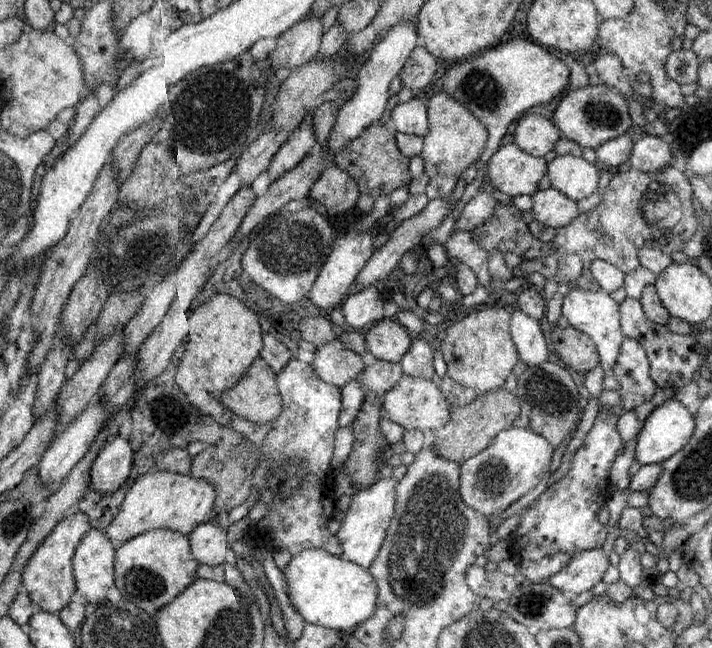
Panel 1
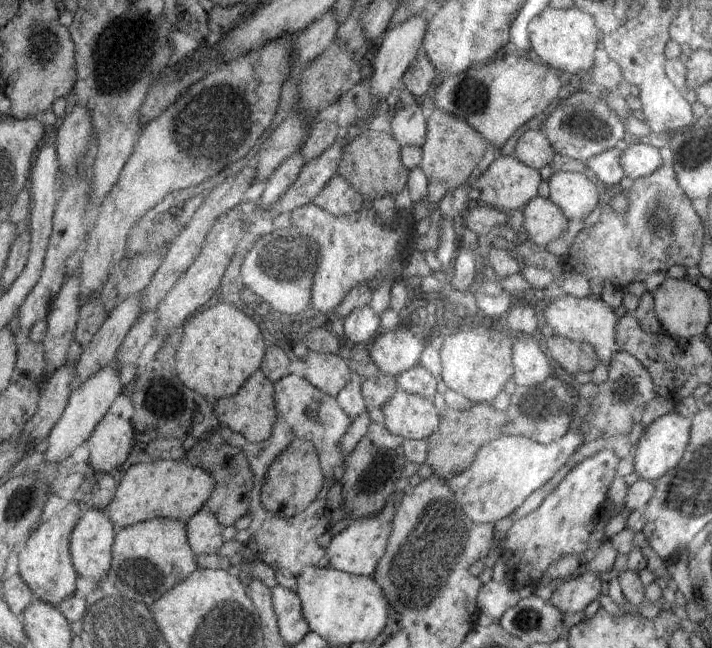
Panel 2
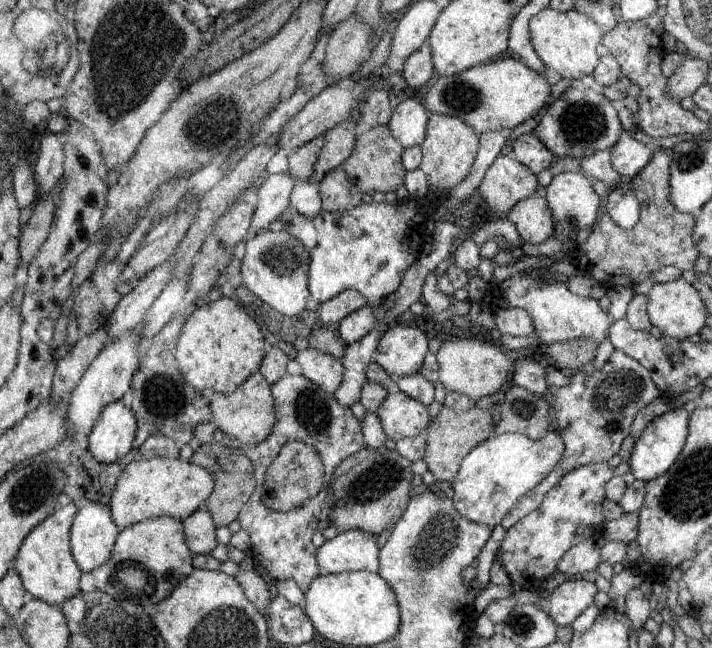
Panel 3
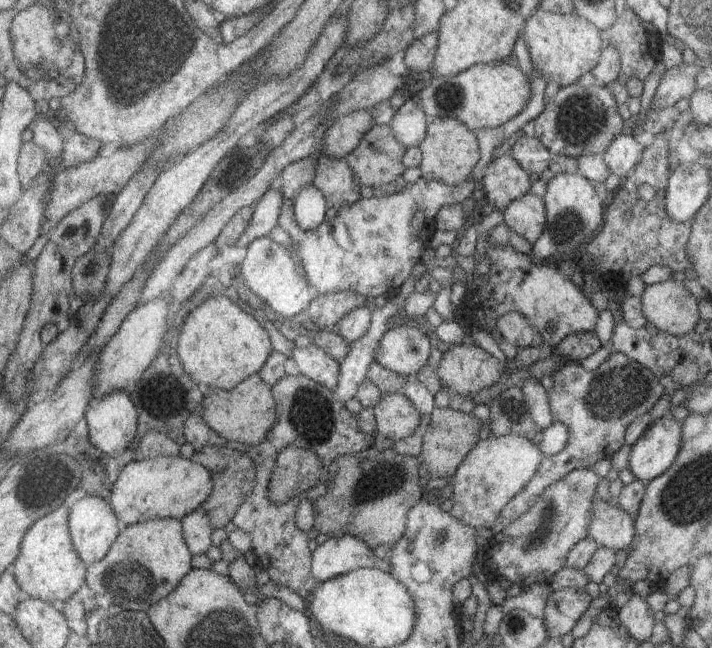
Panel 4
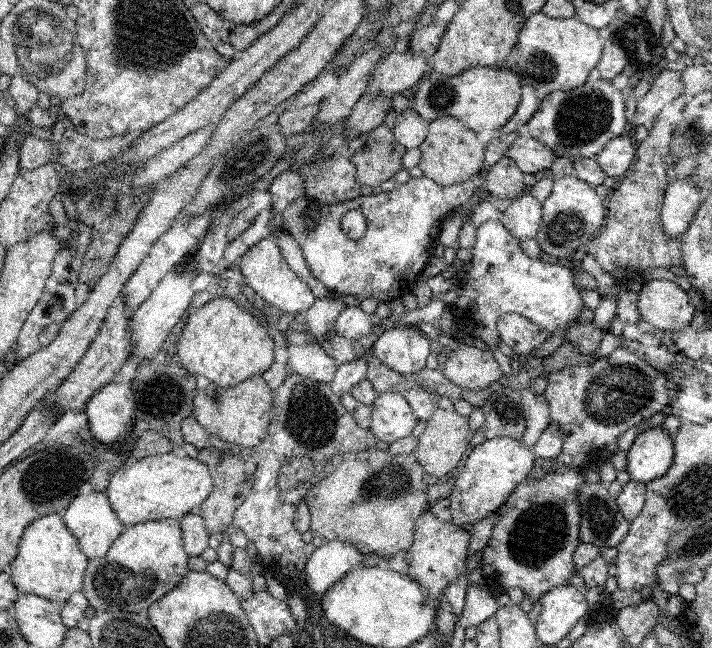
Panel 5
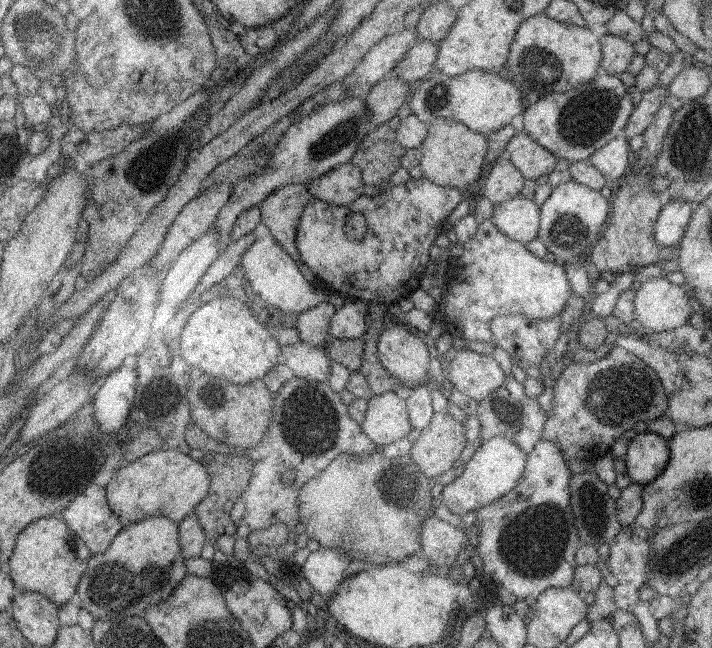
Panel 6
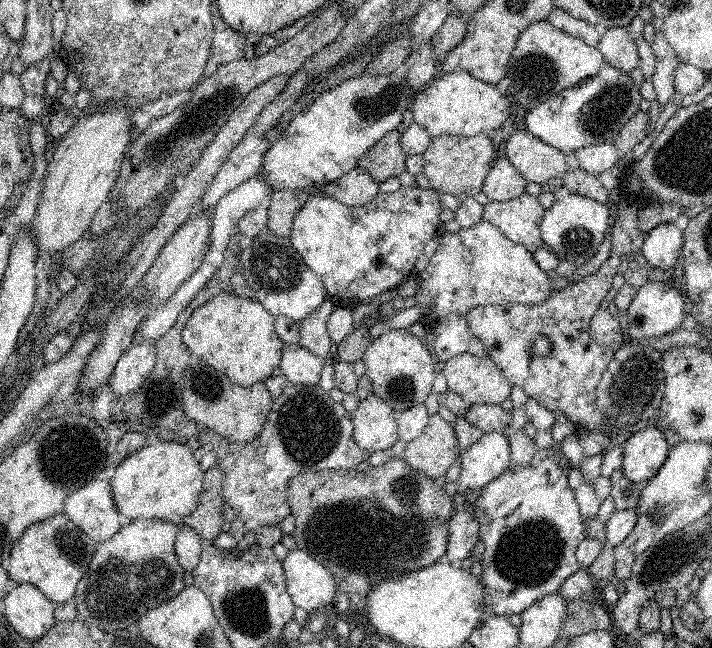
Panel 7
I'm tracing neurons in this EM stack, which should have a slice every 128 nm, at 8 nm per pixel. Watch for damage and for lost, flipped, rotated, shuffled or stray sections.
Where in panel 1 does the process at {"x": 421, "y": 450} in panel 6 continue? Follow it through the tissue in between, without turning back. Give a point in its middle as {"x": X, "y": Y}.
{"x": 472, "y": 429}

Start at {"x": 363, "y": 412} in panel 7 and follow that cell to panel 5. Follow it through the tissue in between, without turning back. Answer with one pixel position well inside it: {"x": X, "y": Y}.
{"x": 392, "y": 419}

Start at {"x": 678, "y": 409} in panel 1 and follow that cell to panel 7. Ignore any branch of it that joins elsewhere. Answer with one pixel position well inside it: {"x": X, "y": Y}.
{"x": 646, "y": 452}

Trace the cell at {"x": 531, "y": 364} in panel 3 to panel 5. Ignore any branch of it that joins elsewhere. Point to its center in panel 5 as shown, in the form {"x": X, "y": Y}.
{"x": 535, "y": 407}

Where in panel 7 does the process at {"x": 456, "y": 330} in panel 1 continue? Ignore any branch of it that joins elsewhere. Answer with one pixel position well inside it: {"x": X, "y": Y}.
{"x": 481, "y": 383}

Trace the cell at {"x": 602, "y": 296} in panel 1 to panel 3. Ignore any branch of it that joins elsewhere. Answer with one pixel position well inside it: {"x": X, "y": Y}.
{"x": 559, "y": 315}

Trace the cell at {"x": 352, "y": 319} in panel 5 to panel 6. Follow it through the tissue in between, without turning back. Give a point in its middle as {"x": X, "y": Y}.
{"x": 349, "y": 322}

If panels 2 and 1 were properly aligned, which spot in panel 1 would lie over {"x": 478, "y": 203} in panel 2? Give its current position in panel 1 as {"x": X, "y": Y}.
{"x": 477, "y": 192}

